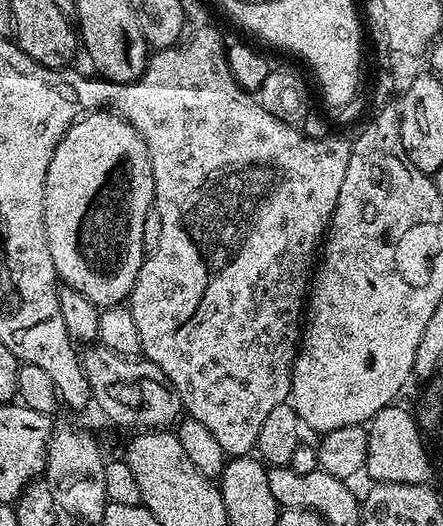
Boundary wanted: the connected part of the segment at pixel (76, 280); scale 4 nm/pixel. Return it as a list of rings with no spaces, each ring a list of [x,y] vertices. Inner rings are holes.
[[[100,108],[90,114],[84,114],[78,122],[74,122],[65,132],[65,136],[57,144],[53,152],[53,160],[49,160],[49,172],[45,176],[45,192],[43,193],[43,219],[45,220],[45,245],[53,256],[55,271],[59,274],[60,283],[89,299],[93,305],[100,308],[118,306],[126,303],[131,296],[131,290],[135,287],[135,281],[139,270],[143,266],[145,251],[142,244],[142,232],[146,214],[153,209],[155,201],[155,181],[153,180],[153,168],[149,160],[147,142],[127,122],[127,119],[120,118],[118,114],[107,108]]]

